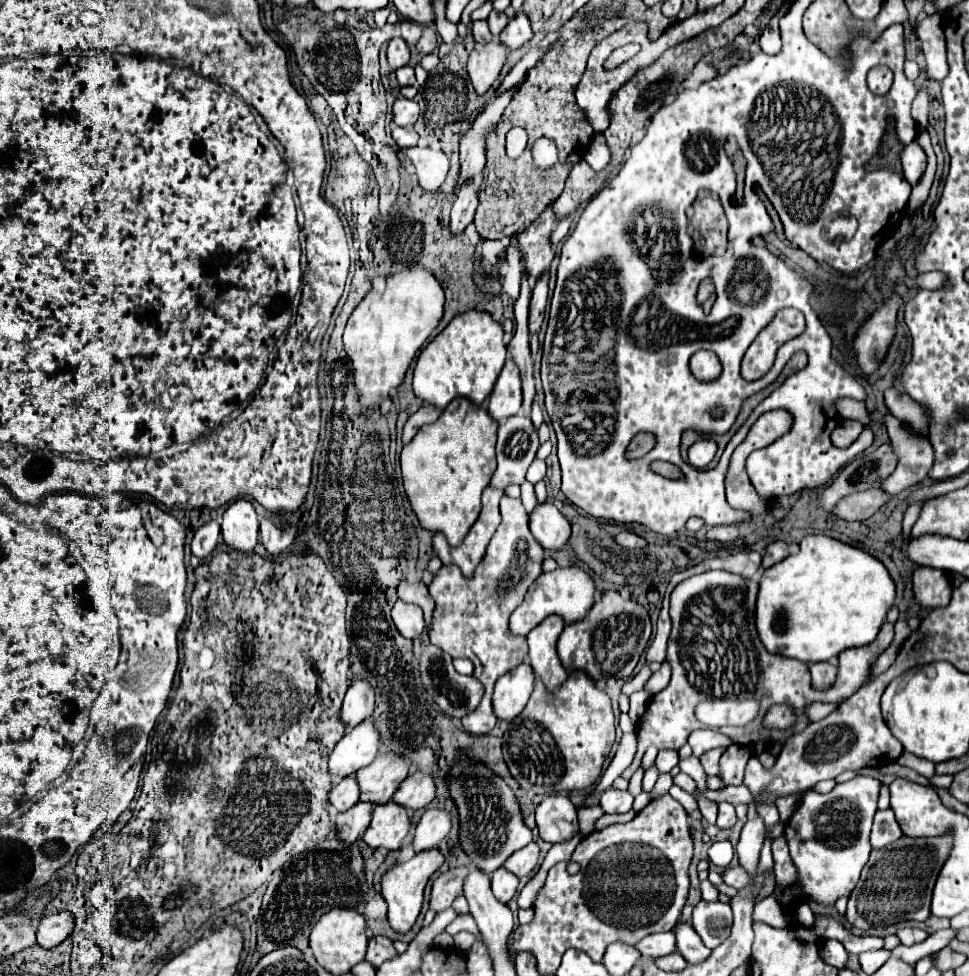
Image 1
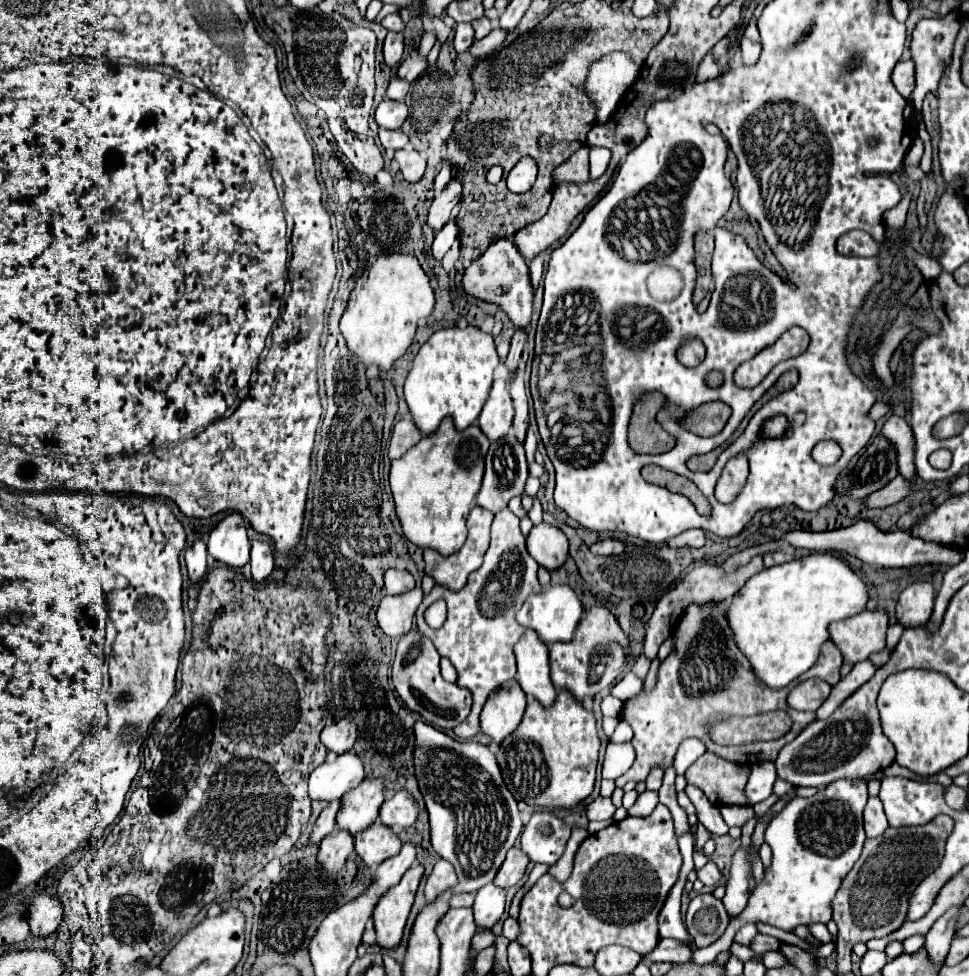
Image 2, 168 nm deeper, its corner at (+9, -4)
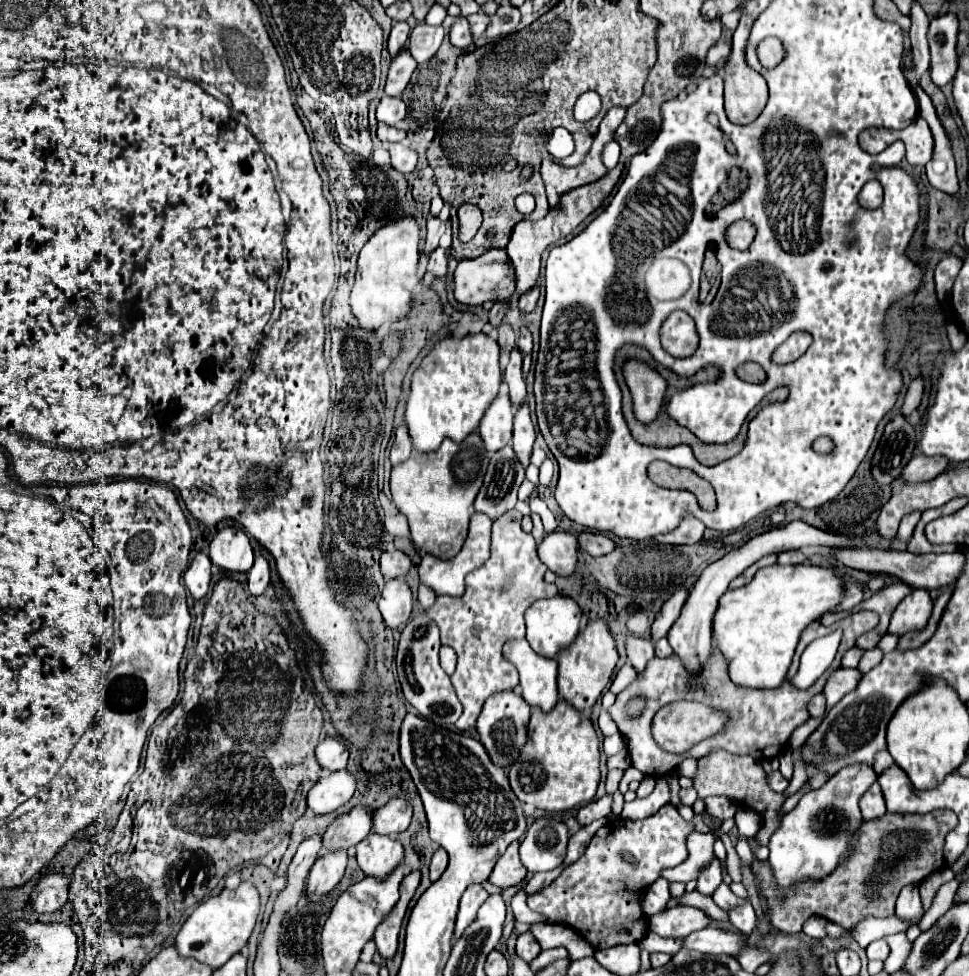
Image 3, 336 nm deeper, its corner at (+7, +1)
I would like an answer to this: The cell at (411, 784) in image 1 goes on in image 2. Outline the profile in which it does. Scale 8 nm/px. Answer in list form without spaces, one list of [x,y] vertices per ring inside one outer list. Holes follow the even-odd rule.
[[[398,790],[398,792],[394,792],[392,798],[384,800],[384,804],[380,808],[380,820],[382,820],[382,824],[386,824],[398,832],[402,828],[412,826],[418,818],[418,812],[420,812],[420,808],[418,808],[414,796],[408,790]]]

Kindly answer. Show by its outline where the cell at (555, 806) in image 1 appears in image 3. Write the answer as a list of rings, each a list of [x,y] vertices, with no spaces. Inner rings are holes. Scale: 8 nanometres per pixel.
[[[540,817],[520,843],[520,859],[530,873],[552,871],[562,865],[568,845],[568,829],[562,821]]]

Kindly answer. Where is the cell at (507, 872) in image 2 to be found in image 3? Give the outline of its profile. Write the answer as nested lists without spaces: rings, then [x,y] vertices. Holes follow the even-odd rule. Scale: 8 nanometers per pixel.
[[[512,843],[506,853],[498,859],[494,871],[490,873],[490,883],[498,885],[502,889],[518,885],[526,879],[526,867],[520,863],[520,855],[518,855],[518,843]]]

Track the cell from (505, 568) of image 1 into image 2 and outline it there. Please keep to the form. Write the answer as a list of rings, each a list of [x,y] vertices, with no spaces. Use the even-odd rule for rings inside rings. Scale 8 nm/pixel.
[[[510,508],[500,510],[492,522],[492,540],[490,548],[484,554],[484,562],[478,570],[470,574],[466,586],[456,592],[442,584],[436,584],[432,592],[424,596],[422,604],[416,610],[420,634],[428,636],[428,640],[432,640],[432,644],[436,646],[438,654],[448,658],[456,666],[458,670],[456,684],[462,684],[474,696],[472,712],[462,724],[454,728],[454,734],[464,740],[474,738],[480,732],[480,712],[488,694],[516,676],[516,658],[512,646],[518,642],[526,628],[520,626],[514,616],[530,594],[542,590],[536,578],[538,564],[526,550],[526,538],[520,532],[518,522],[520,522],[518,516],[514,516]],[[440,598],[446,600],[448,604],[448,618],[442,628],[432,630],[428,624],[424,624],[422,614],[432,602]]]

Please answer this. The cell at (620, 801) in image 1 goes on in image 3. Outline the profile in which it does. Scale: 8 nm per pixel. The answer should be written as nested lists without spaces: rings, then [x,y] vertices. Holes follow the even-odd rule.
[[[604,795],[602,799],[584,805],[584,807],[578,811],[576,821],[578,821],[582,827],[584,827],[584,825],[590,825],[592,821],[606,817],[606,815],[610,813],[610,805],[612,805],[612,797],[610,797],[610,795]]]

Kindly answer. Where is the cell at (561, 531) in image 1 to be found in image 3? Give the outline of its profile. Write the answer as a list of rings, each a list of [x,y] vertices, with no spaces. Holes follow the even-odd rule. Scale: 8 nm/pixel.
[[[554,531],[538,545],[538,557],[558,577],[570,577],[578,565],[578,541],[566,531]]]

